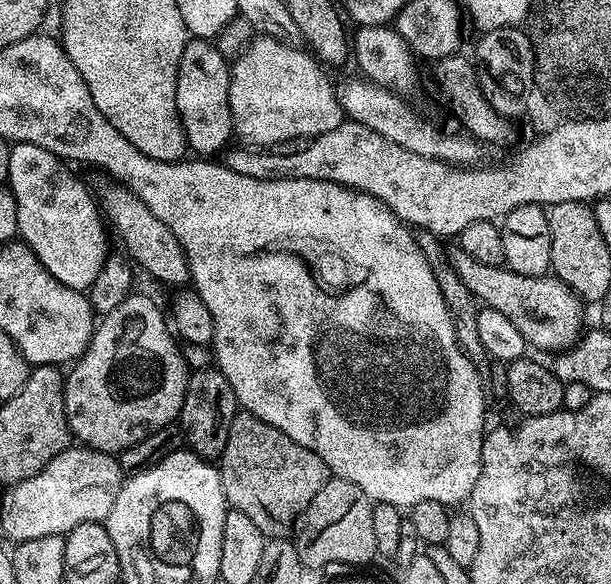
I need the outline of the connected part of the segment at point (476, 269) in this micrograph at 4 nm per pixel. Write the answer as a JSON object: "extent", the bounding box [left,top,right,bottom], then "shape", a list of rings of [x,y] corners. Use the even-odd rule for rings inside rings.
{"extent":[447,245,584,353],"shape":[[[457,245],[447,247],[447,256],[449,265],[457,269],[457,277],[465,281],[465,286],[475,294],[476,300],[484,307],[497,309],[497,313],[505,313],[505,317],[509,317],[509,321],[513,321],[513,325],[521,329],[521,337],[525,337],[532,348],[540,347],[543,351],[551,351],[550,353],[562,353],[579,342],[584,330],[584,304],[559,279],[550,274],[522,275],[506,265],[481,265]]]}

